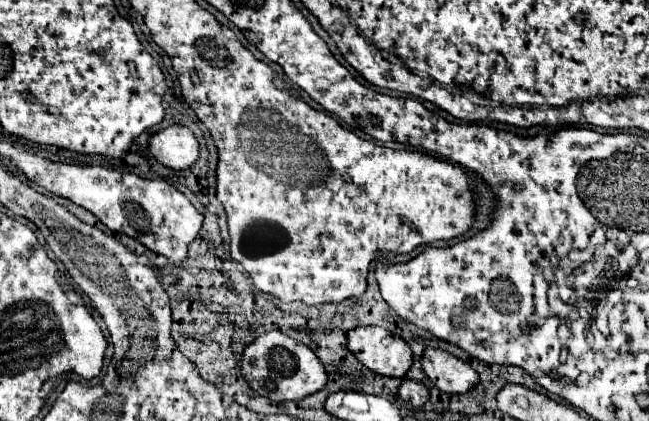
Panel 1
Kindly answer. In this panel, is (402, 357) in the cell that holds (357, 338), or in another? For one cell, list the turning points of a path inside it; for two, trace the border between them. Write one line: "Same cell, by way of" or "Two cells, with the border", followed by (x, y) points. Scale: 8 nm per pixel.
Same cell, by way of (379, 351)

